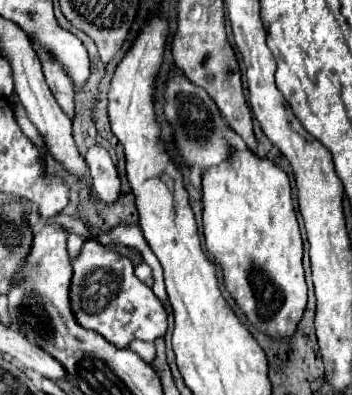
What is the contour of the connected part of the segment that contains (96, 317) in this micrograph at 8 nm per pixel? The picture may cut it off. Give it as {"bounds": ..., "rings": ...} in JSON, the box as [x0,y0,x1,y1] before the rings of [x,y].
{"bounds":[70,240,166,348],"rings":[[[88,240],[84,242],[80,256],[72,260],[72,268],[74,276],[70,300],[76,320],[84,328],[100,332],[118,348],[126,348],[134,338],[154,342],[154,338],[166,334],[166,308],[156,298],[152,288],[134,276],[134,266],[128,258],[100,246],[94,240]]]}

